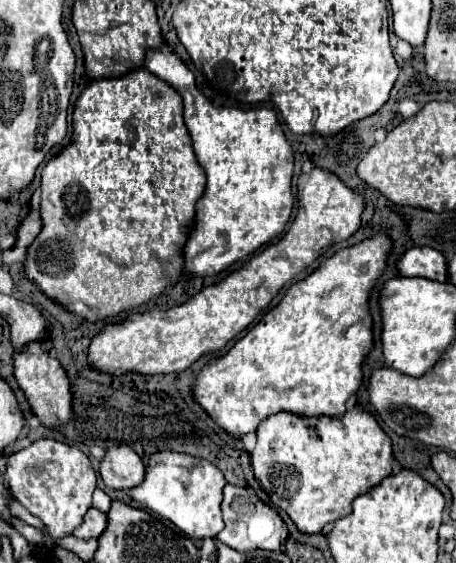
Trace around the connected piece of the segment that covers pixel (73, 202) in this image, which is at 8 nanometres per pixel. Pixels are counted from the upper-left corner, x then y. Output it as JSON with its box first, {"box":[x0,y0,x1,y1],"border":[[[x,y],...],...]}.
{"box":[25,67,205,321],"border":[[[139,67],[137,71],[129,71],[127,75],[119,75],[119,77],[95,79],[93,83],[89,83],[83,89],[83,93],[79,95],[79,99],[75,103],[71,143],[59,155],[55,155],[41,171],[43,229],[41,229],[39,237],[35,239],[35,243],[27,251],[25,275],[33,283],[37,283],[39,289],[49,299],[53,299],[55,303],[63,305],[67,311],[71,311],[71,313],[75,313],[83,319],[89,319],[89,321],[101,321],[101,319],[117,315],[121,311],[135,309],[135,307],[151,301],[153,297],[161,295],[161,291],[167,285],[173,283],[175,271],[181,269],[183,257],[181,257],[181,251],[179,251],[181,247],[177,247],[177,245],[187,243],[189,229],[195,221],[195,205],[197,205],[199,197],[203,195],[203,189],[205,189],[205,173],[195,159],[195,153],[193,153],[193,147],[191,147],[191,137],[189,137],[189,131],[183,123],[183,99],[181,99],[181,95],[167,81],[155,77],[145,67]]]}

